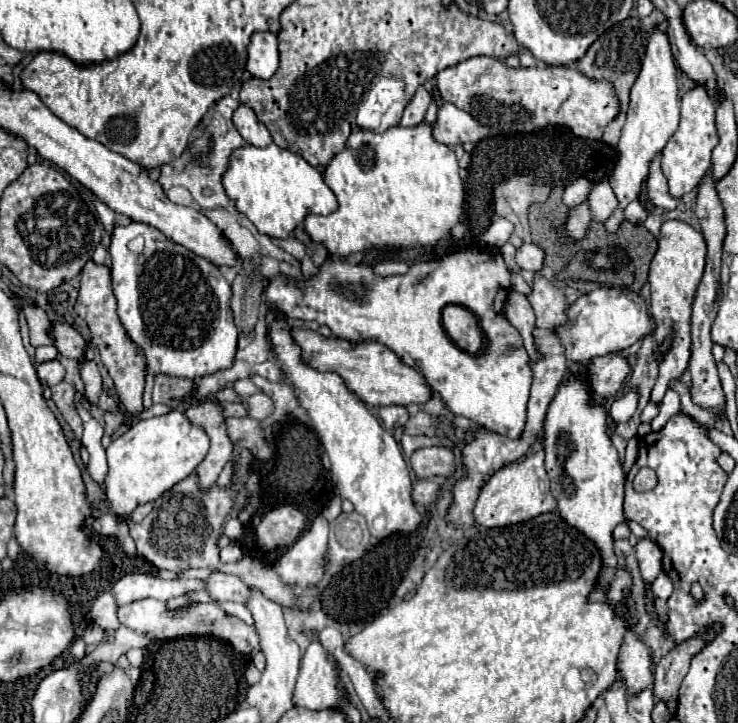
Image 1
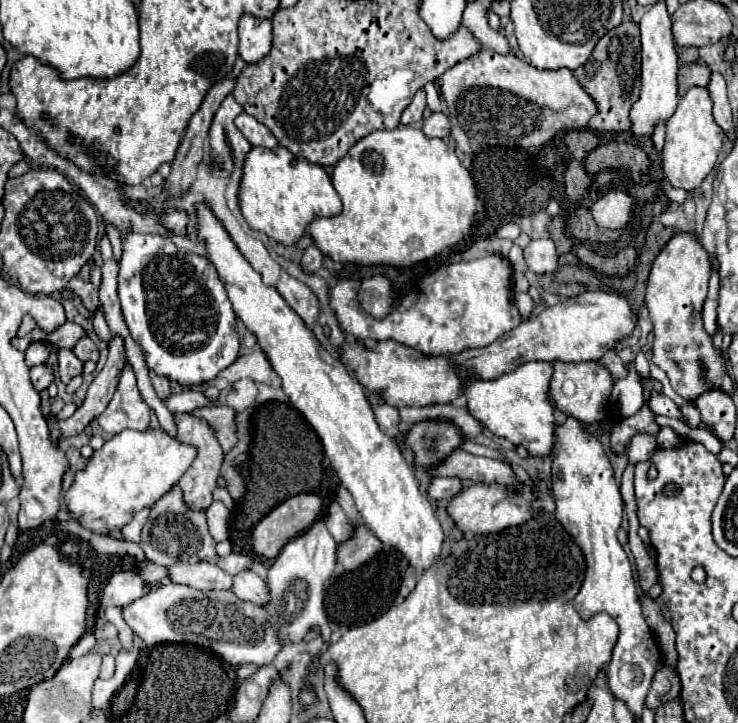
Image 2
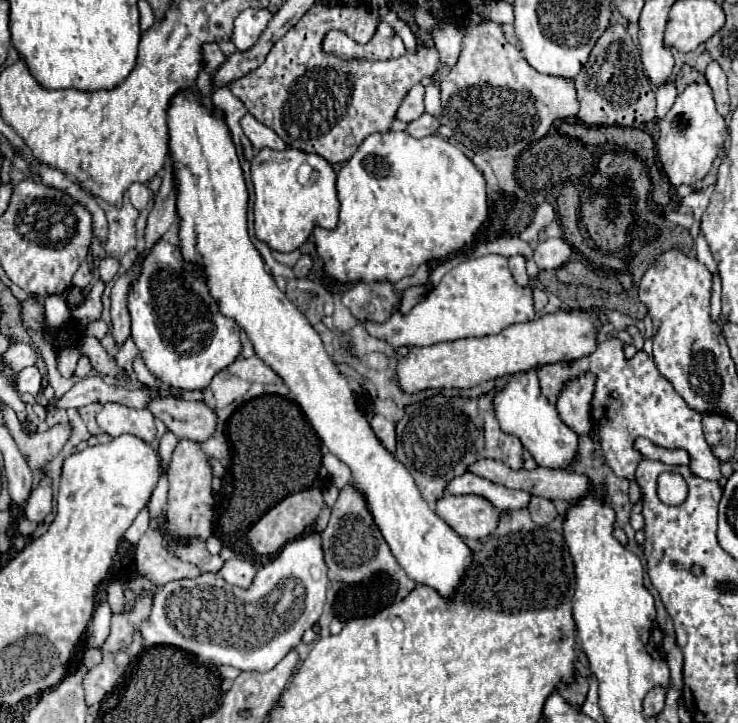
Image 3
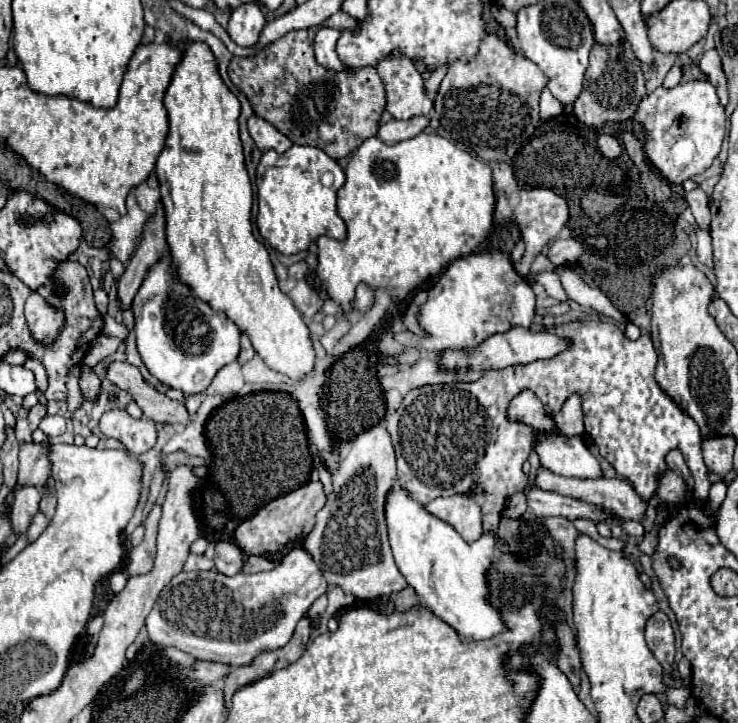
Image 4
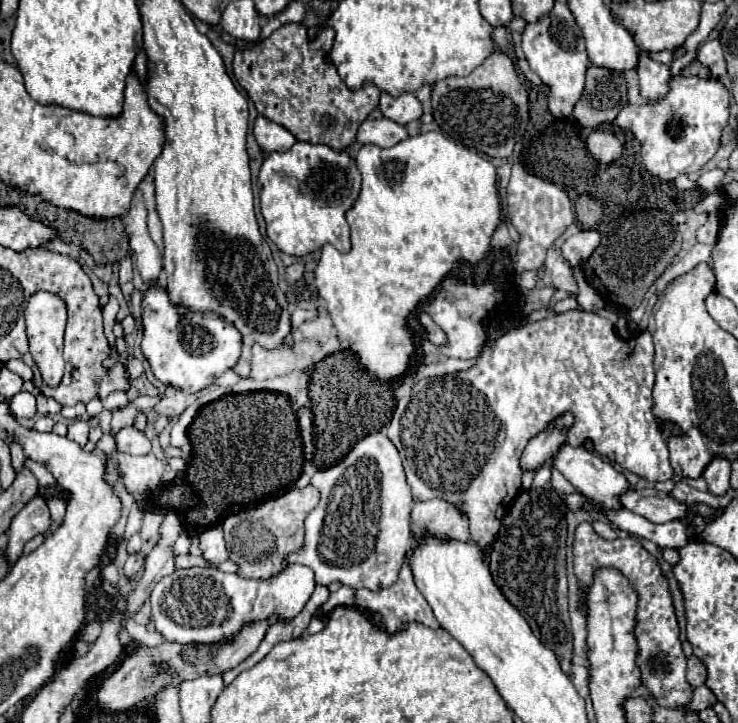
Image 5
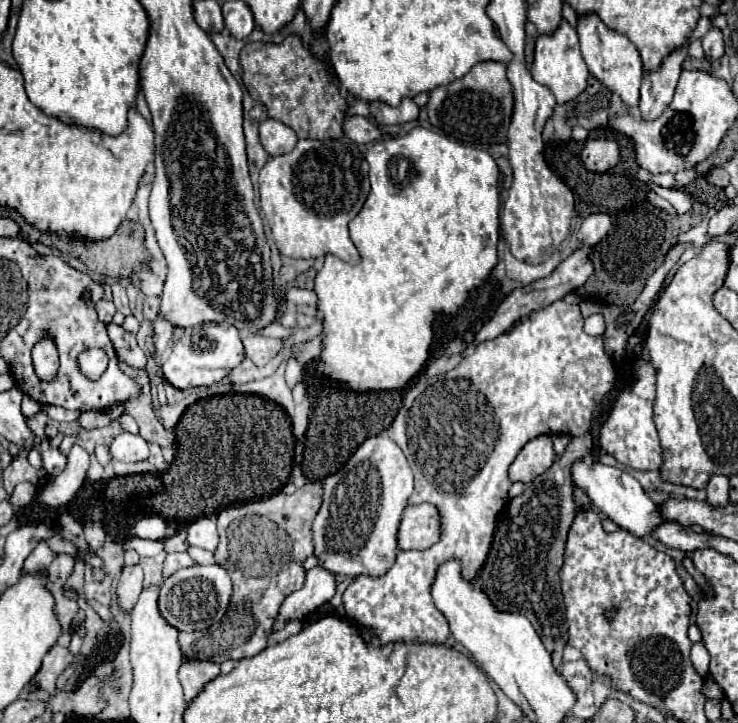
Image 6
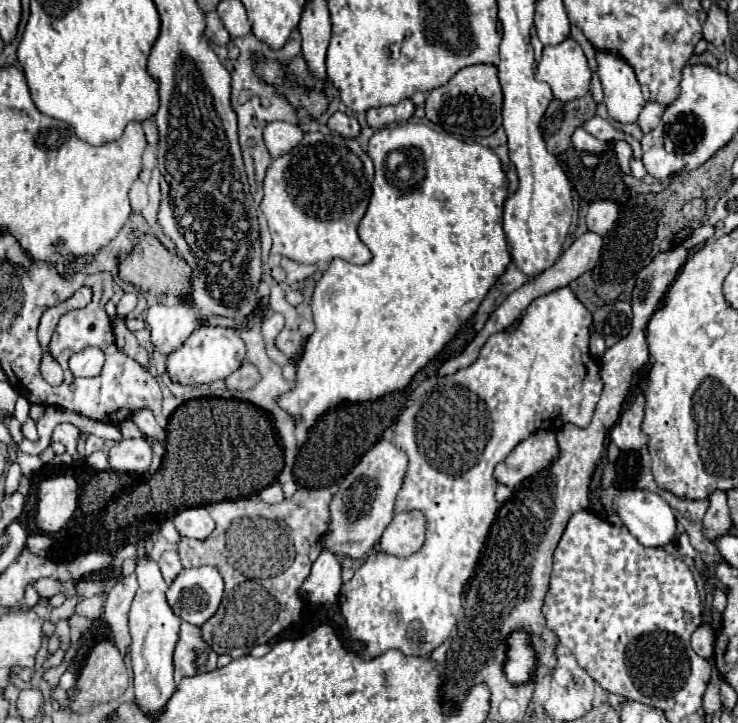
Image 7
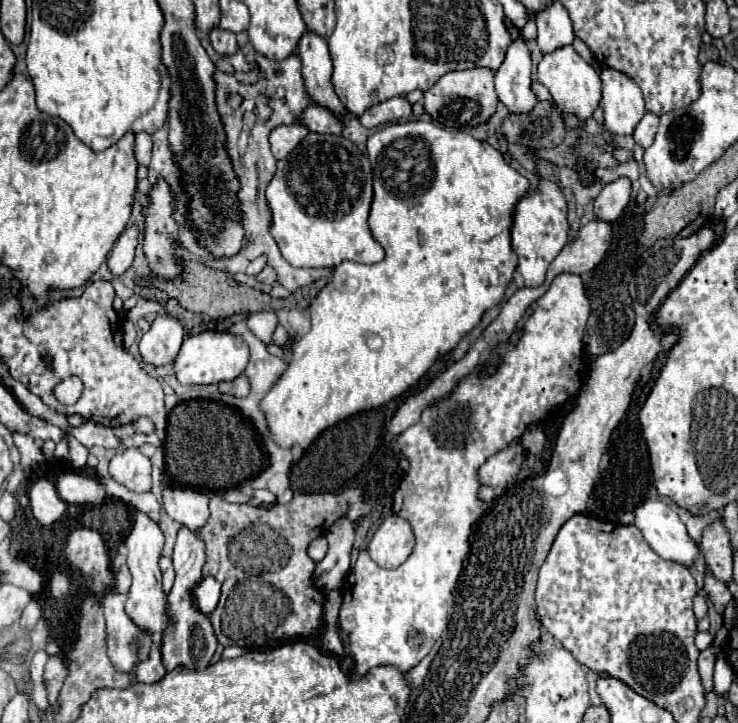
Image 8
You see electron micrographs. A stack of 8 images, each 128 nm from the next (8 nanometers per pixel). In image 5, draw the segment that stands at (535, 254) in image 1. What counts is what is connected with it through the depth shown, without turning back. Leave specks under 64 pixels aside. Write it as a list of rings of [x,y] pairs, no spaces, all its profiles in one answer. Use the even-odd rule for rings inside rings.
[[[580,230],[562,244],[562,254],[574,268],[582,266],[600,244],[600,238],[602,236],[598,230]]]

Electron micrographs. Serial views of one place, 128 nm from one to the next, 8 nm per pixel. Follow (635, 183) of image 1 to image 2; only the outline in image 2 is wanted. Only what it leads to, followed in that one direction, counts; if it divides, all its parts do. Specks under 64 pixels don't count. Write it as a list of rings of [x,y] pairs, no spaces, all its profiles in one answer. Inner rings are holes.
[[[656,2],[646,10],[640,26],[640,42],[642,42],[642,90],[640,100],[630,110],[632,120],[632,134],[636,136],[652,136],[654,126],[660,120],[668,120],[674,114],[674,108],[678,104],[678,54],[674,50],[674,38],[672,38],[672,20],[666,10],[664,2]]]

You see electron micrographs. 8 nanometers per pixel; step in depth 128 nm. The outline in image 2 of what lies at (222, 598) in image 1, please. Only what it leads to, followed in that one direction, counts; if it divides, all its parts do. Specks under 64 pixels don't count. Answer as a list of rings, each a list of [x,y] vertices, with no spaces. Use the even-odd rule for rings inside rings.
[[[210,562],[174,564],[168,568],[168,578],[192,588],[230,588],[230,574]]]

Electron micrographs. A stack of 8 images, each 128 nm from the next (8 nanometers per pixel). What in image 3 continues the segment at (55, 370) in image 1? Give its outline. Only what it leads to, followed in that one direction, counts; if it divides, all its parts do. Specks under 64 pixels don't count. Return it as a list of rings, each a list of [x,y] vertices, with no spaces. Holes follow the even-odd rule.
[[[30,366],[30,368],[24,368],[20,372],[16,372],[14,376],[14,386],[16,386],[16,392],[20,394],[38,394],[42,390],[42,374],[38,372],[36,366]]]

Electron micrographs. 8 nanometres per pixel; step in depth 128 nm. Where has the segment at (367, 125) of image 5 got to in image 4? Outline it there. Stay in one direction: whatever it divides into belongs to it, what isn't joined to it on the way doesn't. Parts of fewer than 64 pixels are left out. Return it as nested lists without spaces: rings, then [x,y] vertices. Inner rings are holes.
[[[418,116],[418,118],[410,118],[410,120],[390,120],[386,124],[380,124],[376,136],[384,142],[384,144],[396,144],[408,138],[418,136],[424,128],[428,126],[428,118],[426,116]]]

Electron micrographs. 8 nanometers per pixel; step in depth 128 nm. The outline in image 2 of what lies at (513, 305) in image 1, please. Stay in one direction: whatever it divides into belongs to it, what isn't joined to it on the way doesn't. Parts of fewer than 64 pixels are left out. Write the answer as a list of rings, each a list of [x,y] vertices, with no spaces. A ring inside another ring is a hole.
[[[524,292],[514,294],[514,304],[520,308],[520,314],[524,316],[524,320],[526,320],[526,318],[530,318],[532,308],[534,308],[534,302],[532,302],[530,294],[524,294]],[[552,362],[554,374],[550,380],[550,398],[558,410],[562,410],[566,416],[576,418],[582,426],[590,426],[594,422],[600,422],[606,416],[608,398],[614,386],[614,380],[610,372],[596,364],[596,362],[580,362],[580,364],[564,364],[564,362]],[[566,382],[572,386],[566,390]]]

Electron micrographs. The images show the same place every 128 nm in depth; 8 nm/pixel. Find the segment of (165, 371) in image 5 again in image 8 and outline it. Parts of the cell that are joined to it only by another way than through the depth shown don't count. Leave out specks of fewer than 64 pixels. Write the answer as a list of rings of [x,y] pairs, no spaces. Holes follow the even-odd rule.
[[[202,332],[188,336],[182,342],[178,358],[174,362],[174,372],[182,384],[218,384],[240,376],[248,364],[248,346],[240,336],[230,332]]]

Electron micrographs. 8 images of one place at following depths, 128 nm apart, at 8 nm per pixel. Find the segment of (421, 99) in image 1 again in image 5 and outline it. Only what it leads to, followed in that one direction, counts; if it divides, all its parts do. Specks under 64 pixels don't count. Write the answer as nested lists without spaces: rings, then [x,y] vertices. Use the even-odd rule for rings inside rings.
[[[406,92],[398,98],[392,98],[390,94],[382,94],[378,108],[384,114],[384,118],[394,120],[402,126],[408,122],[414,122],[422,116],[422,104],[418,102],[418,98],[412,92]]]

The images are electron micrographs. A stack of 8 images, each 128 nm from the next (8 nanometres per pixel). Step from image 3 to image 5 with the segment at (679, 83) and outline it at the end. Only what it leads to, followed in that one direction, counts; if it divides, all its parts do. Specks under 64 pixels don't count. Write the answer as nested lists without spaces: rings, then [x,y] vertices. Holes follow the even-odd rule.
[[[694,60],[694,62],[690,62],[686,68],[682,68],[680,74],[682,74],[682,76],[700,76],[700,78],[710,78],[710,70],[708,70],[704,64],[700,64],[698,60]]]

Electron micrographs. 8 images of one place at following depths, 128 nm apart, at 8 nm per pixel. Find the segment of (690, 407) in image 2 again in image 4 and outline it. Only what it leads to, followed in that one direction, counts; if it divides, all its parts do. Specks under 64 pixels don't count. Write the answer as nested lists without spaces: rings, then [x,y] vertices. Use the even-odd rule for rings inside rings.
[[[602,318],[574,320],[558,326],[532,324],[530,330],[552,332],[568,340],[568,348],[548,360],[486,370],[476,382],[412,388],[400,408],[388,416],[386,428],[398,458],[398,484],[410,498],[428,504],[438,496],[468,494],[482,510],[484,534],[496,532],[504,502],[528,486],[522,464],[528,460],[534,442],[534,428],[508,418],[508,404],[522,390],[532,390],[544,404],[546,416],[560,412],[566,398],[578,394],[582,398],[584,432],[616,472],[630,480],[646,500],[658,488],[658,476],[668,470],[666,454],[672,448],[682,450],[690,462],[698,500],[708,500],[710,482],[702,460],[698,426],[654,380],[656,350],[650,334],[628,340],[614,322]]]

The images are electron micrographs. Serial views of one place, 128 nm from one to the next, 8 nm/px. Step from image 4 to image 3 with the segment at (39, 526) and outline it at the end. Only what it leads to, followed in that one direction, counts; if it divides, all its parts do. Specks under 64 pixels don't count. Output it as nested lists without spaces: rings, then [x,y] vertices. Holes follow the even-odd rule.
[[[44,478],[38,488],[32,490],[30,500],[24,506],[24,516],[37,524],[42,524],[48,514],[52,512],[52,490],[50,478]]]

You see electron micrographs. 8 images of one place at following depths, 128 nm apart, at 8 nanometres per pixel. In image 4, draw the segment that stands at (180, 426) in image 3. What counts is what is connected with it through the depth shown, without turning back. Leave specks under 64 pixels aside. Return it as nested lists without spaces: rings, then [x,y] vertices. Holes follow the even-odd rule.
[[[110,364],[106,372],[106,380],[126,390],[136,404],[142,408],[144,416],[154,422],[166,424],[188,424],[190,416],[182,402],[170,400],[166,394],[154,390],[140,374],[136,366],[130,364]]]

